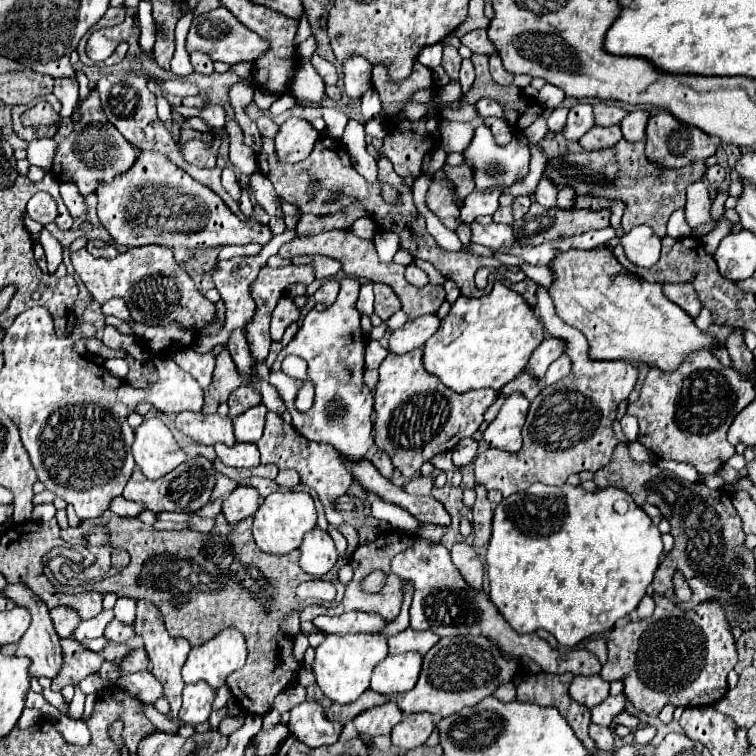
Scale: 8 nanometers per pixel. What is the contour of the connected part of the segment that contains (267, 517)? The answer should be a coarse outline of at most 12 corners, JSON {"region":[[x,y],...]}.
{"region":[[277,491],[253,515],[259,549],[285,555],[315,527],[307,491]]}

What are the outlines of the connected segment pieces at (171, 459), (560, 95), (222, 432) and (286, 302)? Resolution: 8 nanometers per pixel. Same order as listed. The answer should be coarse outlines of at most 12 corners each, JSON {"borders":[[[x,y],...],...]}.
{"borders":[[[157,417],[135,429],[131,451],[151,481],[187,461]],[[549,83],[537,95],[537,101],[551,109],[559,107],[565,93]],[[183,411],[175,427],[201,445],[237,443],[231,419]],[[283,297],[271,319],[271,337],[281,341],[287,325],[301,317],[291,297]]]}

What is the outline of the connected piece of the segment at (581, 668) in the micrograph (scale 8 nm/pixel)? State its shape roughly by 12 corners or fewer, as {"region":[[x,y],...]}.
{"region":[[417,537],[391,561],[415,585],[411,629],[483,635],[547,673],[595,675],[587,649],[519,635],[471,593],[449,549]]}

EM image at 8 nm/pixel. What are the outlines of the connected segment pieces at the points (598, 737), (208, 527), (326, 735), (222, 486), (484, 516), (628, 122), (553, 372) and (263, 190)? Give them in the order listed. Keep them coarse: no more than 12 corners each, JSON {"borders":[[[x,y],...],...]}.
{"borders":[[[591,725],[589,735],[603,751],[615,749],[611,729]],[[194,513],[188,522],[192,530],[209,533],[214,519]],[[315,701],[289,711],[287,729],[311,749],[335,743],[341,725]],[[215,475],[211,501],[227,497],[237,481]],[[475,485],[473,507],[475,547],[485,547],[491,537],[493,505],[487,489]],[[631,111],[621,121],[627,141],[645,141],[645,111]],[[567,355],[555,359],[547,369],[544,384],[549,386],[571,371]],[[259,173],[251,177],[257,203],[271,215],[283,217],[271,181]]]}

